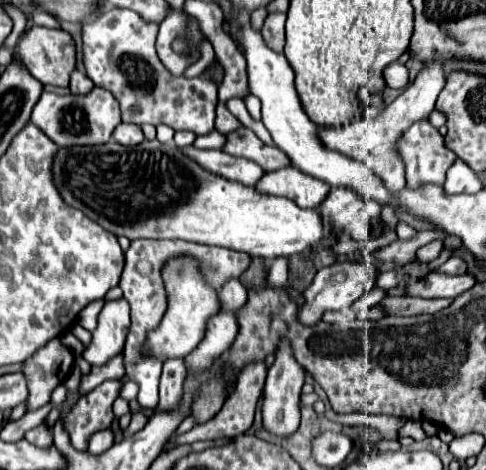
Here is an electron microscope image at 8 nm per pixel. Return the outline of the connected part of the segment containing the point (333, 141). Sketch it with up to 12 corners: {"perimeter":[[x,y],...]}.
{"perimeter":[[443,60],[413,84],[377,118],[317,136],[365,162],[391,194],[405,188],[399,138],[435,110]]}

